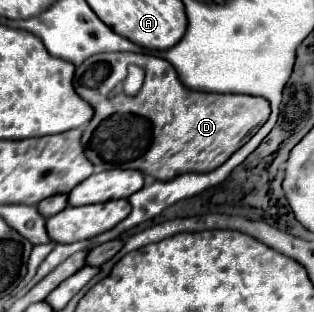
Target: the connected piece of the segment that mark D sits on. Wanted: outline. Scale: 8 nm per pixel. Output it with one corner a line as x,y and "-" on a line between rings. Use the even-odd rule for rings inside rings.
94,54
76,68
74,90
94,108
94,116
82,132
84,152
94,168
132,168
154,180
172,180
186,172
212,172
270,116
270,104
266,98
186,88
174,66
152,54
-
128,64
144,68
146,88
142,88
138,96
118,94
116,98
108,98
114,84
124,80

